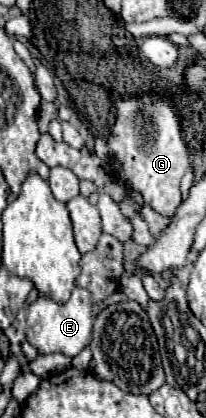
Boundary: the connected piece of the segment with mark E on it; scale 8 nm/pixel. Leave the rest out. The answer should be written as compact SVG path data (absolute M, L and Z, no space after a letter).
M75 286L69 302L63 304L63 306L59 306L57 302L41 296L41 298L37 298L37 300L27 308L27 326L25 326L27 342L37 348L39 356L51 354L51 352L61 352L61 354L73 358L73 356L77 356L83 348L89 346L93 320L95 320L95 318L93 318L91 294L89 294L85 288L81 288L81 286Z

